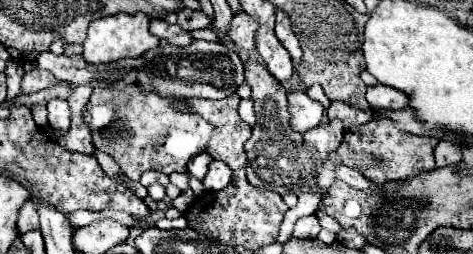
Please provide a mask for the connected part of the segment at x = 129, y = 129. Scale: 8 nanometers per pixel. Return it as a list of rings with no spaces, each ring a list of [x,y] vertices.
[[[137,85],[121,91],[95,87],[85,107],[85,125],[91,129],[95,149],[111,155],[131,181],[139,181],[147,169],[165,175],[173,171],[185,173],[187,161],[205,151],[215,127],[193,113],[177,113],[171,107],[175,101],[179,99],[161,99],[157,93],[143,93]]]

